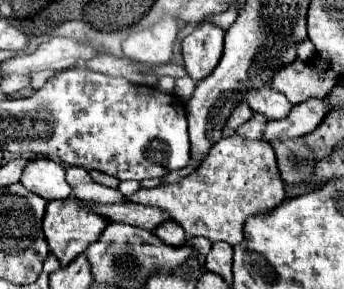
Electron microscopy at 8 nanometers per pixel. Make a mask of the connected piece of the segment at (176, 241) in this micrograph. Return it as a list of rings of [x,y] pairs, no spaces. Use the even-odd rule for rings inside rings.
[[[169,221],[169,223],[165,223],[163,227],[157,227],[155,235],[157,235],[163,243],[167,243],[167,245],[171,245],[171,247],[181,247],[181,245],[185,245],[185,231],[183,231],[181,225],[177,225],[175,221]]]

